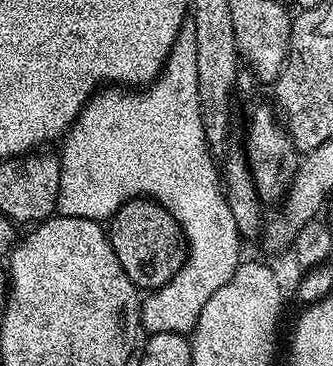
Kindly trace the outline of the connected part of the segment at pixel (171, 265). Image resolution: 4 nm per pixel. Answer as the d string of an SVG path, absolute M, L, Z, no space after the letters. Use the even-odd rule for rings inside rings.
M140 198L122 204L110 217L109 235L113 254L117 254L117 262L121 262L121 270L129 274L135 287L140 290L165 286L187 261L187 240L181 226L173 214L169 214L169 210L165 210L155 200Z

